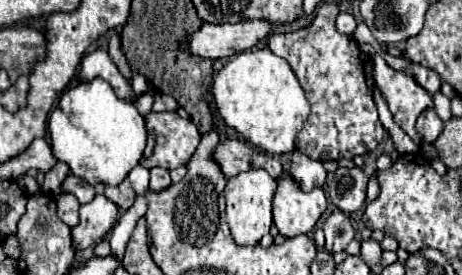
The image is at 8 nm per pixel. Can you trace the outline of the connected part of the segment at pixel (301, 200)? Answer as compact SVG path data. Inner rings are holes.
M283 175L279 179L279 187L273 199L273 225L285 239L311 233L325 209L327 199L323 189L303 193L291 177Z

